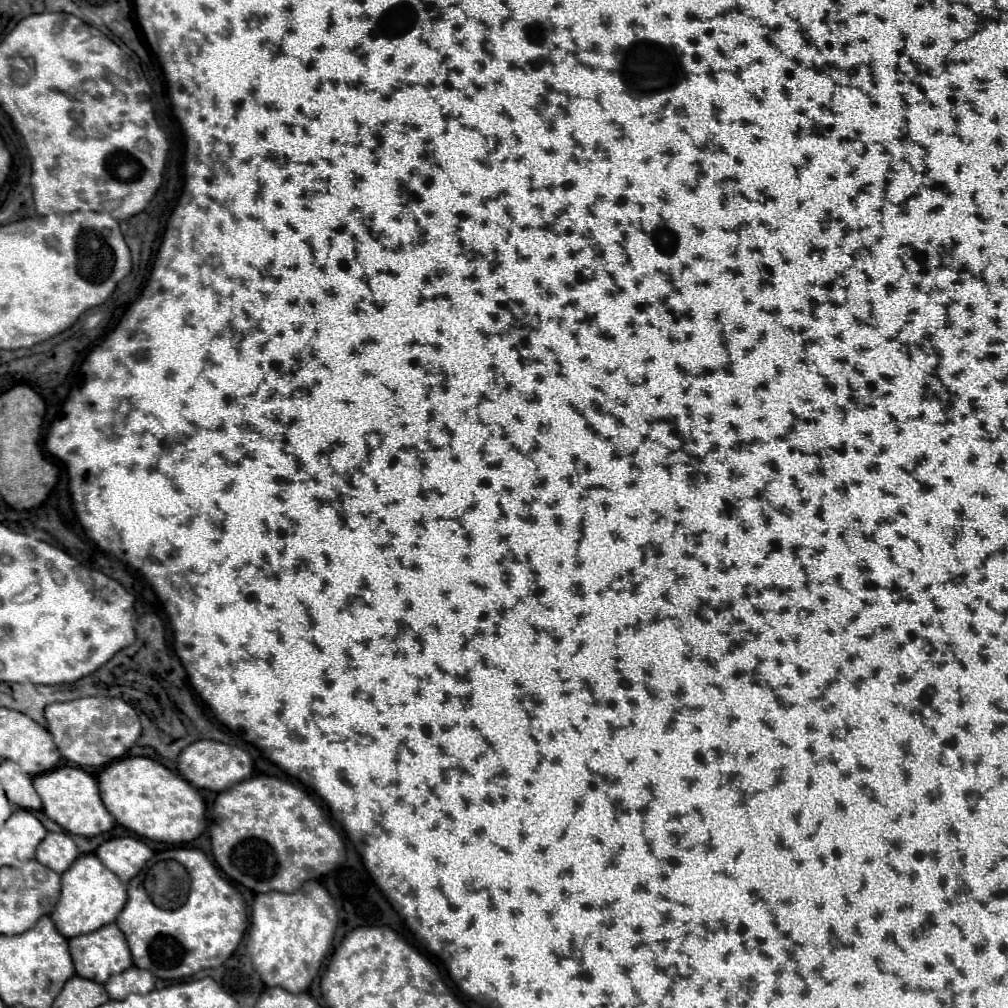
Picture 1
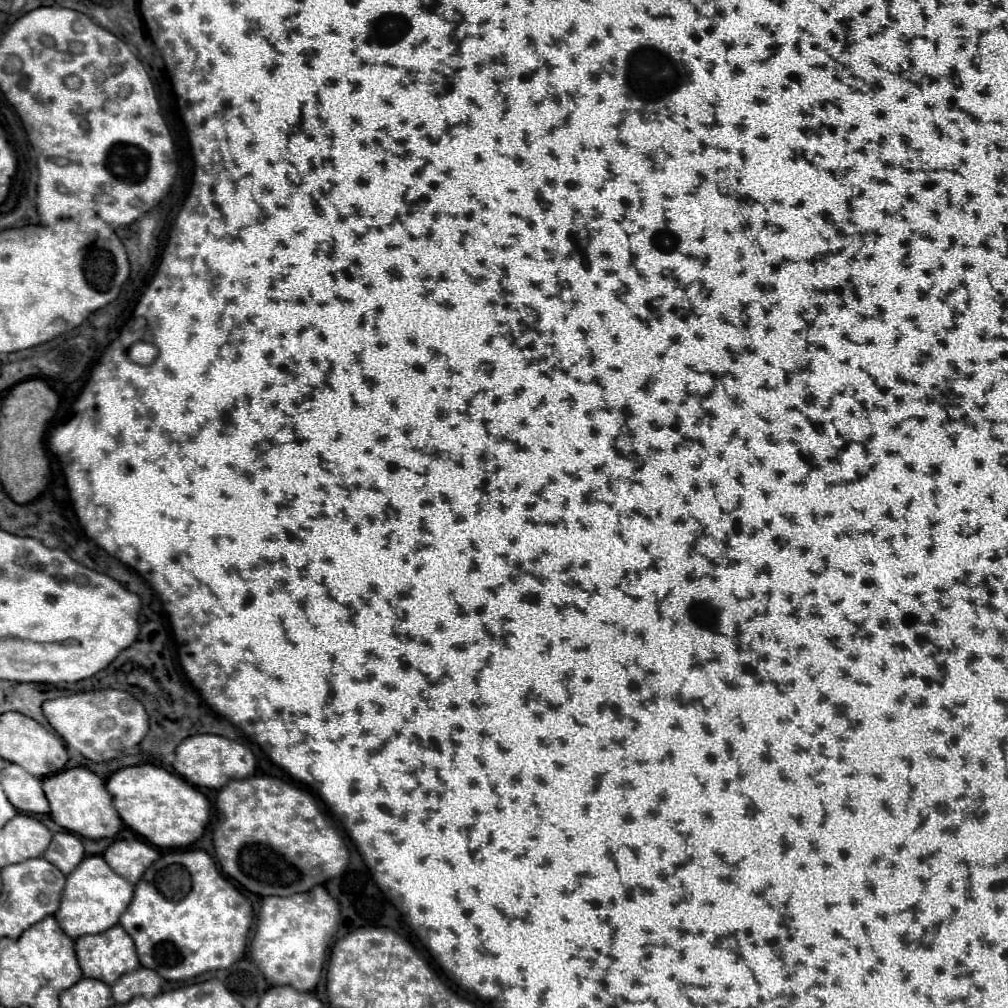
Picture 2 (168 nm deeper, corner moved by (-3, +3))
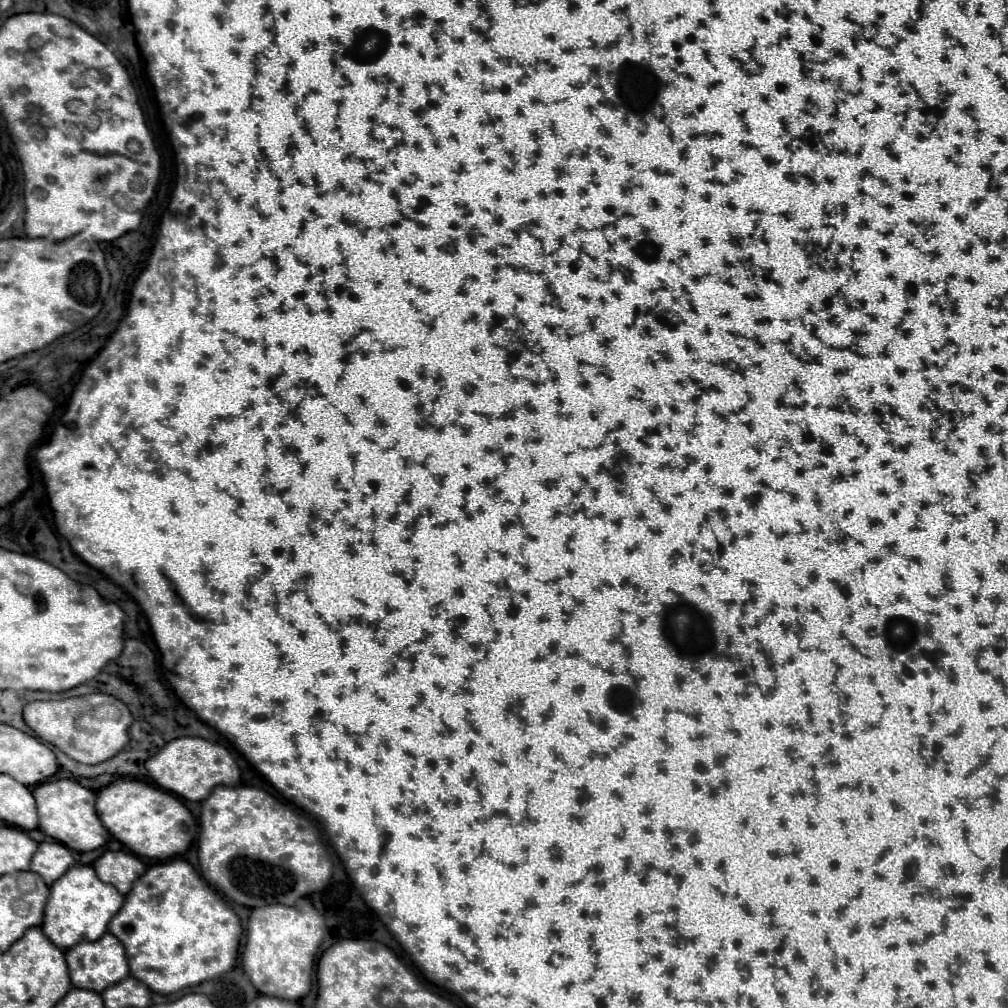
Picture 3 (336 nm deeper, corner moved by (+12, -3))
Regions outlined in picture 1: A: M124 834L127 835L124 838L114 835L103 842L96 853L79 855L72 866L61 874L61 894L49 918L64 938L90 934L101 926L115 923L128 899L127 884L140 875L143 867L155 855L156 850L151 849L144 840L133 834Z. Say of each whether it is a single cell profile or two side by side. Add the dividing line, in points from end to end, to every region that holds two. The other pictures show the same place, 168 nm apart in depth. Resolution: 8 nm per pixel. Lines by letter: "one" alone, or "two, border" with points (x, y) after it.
A: two, border (95, 853), (110, 870), (126, 885)

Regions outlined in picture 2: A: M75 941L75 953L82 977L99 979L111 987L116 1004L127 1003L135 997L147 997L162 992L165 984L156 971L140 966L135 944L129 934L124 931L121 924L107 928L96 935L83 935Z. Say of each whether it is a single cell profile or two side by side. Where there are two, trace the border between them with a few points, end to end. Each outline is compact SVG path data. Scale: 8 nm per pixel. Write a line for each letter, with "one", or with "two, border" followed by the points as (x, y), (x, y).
A: two, border (140, 966), (124, 972), (109, 985)

